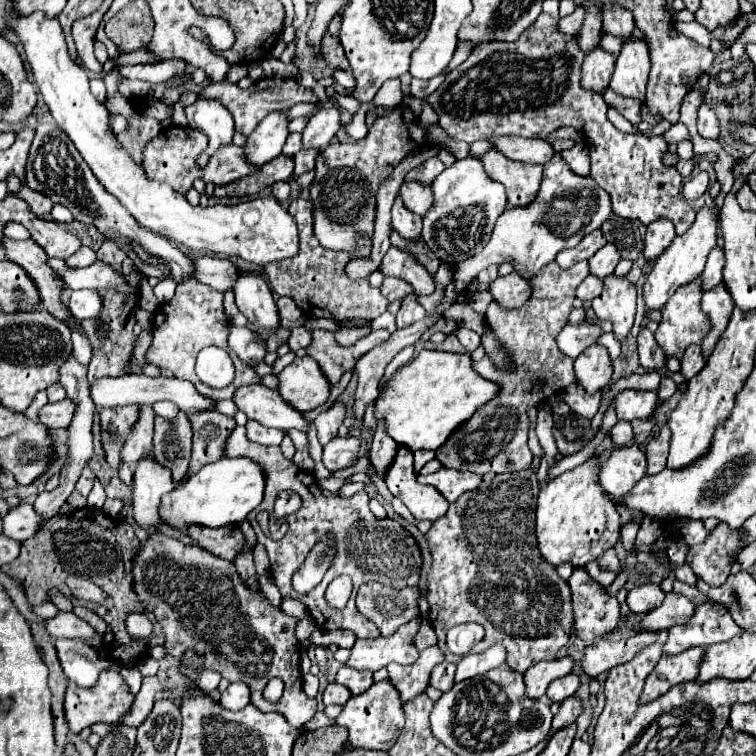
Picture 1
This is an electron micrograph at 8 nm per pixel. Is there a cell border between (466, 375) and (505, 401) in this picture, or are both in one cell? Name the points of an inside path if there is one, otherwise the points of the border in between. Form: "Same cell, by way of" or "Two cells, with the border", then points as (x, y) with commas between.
Two cells, with the border (482, 409), (499, 395), (502, 391), (502, 386), (494, 379), (486, 378), (478, 371), (475, 371), (474, 362)

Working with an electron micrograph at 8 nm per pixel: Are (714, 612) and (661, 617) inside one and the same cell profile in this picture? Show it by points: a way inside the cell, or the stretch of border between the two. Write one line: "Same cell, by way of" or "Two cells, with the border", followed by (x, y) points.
Two cells, with the border (667, 632), (671, 627), (674, 627), (675, 625), (687, 623), (687, 621), (691, 619), (691, 617), (693, 616), (694, 605)

